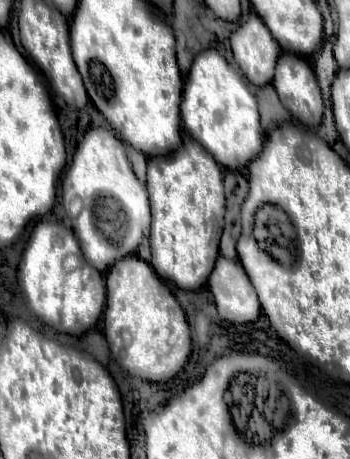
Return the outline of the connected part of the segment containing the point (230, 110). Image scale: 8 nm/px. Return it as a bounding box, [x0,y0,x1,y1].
[182,50,262,170]

